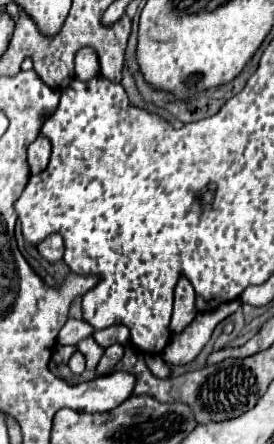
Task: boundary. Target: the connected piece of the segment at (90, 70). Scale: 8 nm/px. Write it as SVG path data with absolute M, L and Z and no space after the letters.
M84 47L76 53L76 77L80 81L88 81L92 77L96 77L100 73L100 65L98 65L98 55Z

